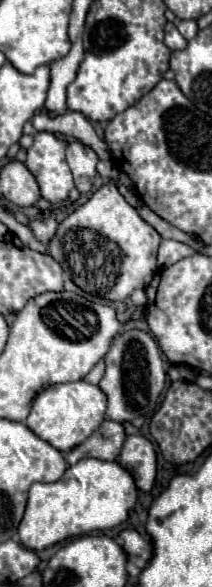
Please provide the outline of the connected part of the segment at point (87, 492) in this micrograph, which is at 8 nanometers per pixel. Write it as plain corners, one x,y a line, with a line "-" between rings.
84,458
76,466
70,466
64,476
58,482
52,484
32,484
30,496
26,504
24,518
18,526
18,536
22,546
30,550
44,550
50,548
66,538
88,534
92,530
108,530
118,524
122,524
128,518
128,512
134,508
138,498
138,490
134,484
134,478
118,464
118,462
106,462
98,458

